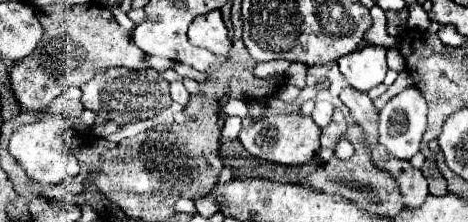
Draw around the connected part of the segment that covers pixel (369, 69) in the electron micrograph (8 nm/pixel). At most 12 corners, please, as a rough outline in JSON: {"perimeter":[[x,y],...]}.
{"perimeter":[[366,45],[336,63],[358,91],[380,85],[388,71],[386,49]]}

